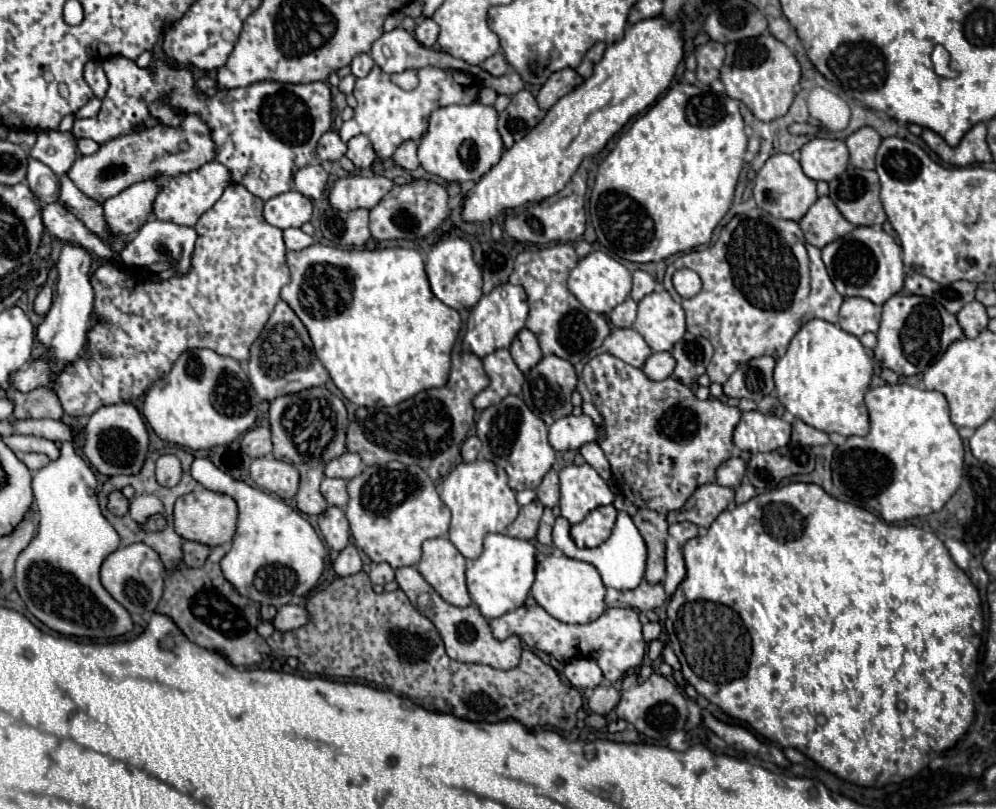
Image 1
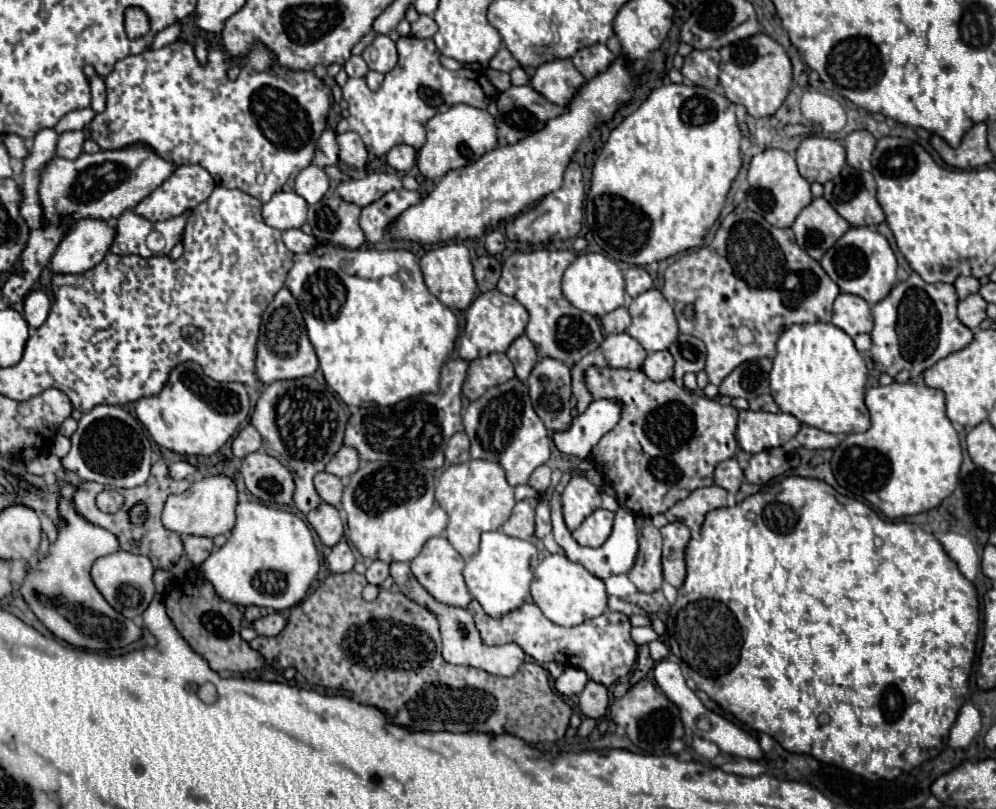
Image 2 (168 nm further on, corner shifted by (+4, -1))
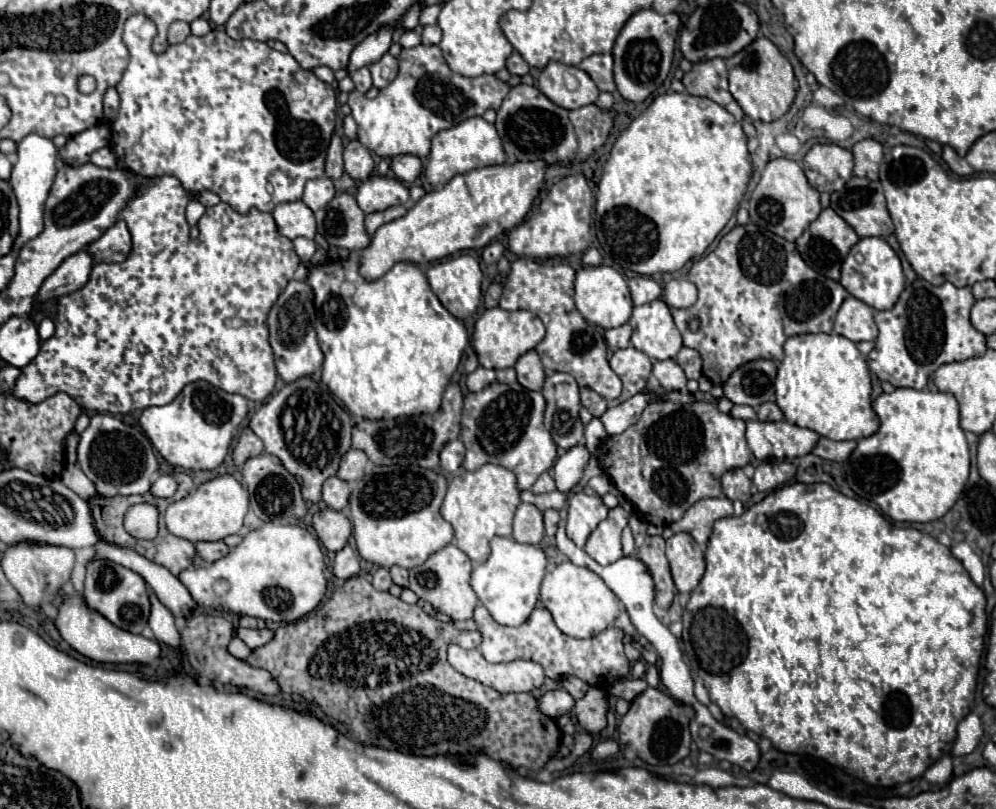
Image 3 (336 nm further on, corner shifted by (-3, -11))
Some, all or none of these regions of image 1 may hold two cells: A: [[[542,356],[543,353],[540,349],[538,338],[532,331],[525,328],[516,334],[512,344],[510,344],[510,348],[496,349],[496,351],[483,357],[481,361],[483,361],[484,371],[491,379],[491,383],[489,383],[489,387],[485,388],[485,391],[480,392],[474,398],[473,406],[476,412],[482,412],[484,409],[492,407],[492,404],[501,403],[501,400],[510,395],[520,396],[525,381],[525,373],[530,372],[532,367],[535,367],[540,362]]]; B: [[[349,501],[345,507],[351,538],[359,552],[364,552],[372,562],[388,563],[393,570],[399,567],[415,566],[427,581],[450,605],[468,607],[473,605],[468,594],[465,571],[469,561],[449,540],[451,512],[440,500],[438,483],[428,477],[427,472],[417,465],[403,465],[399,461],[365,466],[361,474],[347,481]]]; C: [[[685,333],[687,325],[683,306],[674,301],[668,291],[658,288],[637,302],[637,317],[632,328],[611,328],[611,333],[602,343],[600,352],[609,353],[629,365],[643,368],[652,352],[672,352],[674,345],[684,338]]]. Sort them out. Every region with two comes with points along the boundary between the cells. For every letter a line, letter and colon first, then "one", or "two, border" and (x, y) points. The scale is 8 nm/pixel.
A: two, border (509, 348), (508, 351), (511, 358), (524, 374)
B: two, border (447, 537), (436, 536), (429, 538), (421, 547), (421, 555), (416, 566)
C: two, border (631, 328), (643, 339), (653, 351)

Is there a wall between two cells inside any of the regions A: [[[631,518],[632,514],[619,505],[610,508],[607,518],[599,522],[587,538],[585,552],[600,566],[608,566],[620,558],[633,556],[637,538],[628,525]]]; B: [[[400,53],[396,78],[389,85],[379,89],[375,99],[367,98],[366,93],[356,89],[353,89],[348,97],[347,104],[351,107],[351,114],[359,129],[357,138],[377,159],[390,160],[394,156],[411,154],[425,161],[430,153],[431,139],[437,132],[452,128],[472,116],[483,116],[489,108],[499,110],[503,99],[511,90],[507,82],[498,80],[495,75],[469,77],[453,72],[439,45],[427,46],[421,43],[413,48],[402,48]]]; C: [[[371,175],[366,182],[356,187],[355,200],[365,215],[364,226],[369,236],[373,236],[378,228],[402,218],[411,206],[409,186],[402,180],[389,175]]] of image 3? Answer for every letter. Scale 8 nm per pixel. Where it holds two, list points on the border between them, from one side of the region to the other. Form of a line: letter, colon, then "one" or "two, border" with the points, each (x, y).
A: two, border (628, 525), (621, 532), (621, 551), (624, 556)
B: one
C: two, border (408, 207), (398, 204), (366, 214)

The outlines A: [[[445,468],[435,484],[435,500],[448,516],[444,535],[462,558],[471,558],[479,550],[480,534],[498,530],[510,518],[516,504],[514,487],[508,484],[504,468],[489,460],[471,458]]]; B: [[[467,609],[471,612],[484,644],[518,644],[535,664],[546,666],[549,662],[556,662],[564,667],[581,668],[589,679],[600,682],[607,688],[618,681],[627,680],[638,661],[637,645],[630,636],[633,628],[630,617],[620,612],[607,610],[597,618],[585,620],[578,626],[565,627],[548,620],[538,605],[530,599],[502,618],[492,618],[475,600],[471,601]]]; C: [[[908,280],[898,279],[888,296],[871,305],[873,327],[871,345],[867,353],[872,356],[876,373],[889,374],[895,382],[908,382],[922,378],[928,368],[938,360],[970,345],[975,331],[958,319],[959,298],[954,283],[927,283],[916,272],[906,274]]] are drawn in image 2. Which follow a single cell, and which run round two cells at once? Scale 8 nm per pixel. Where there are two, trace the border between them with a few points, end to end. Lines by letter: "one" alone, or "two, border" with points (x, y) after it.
A: one
B: one
C: one

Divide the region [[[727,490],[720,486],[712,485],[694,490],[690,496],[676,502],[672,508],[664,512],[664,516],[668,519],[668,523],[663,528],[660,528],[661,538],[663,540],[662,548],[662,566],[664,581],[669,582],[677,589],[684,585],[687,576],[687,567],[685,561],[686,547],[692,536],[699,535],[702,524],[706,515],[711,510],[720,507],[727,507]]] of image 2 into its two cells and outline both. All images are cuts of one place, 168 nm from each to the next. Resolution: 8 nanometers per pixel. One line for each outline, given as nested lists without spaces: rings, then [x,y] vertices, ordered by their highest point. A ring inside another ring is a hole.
[[[712,485],[694,490],[690,496],[676,502],[672,508],[664,512],[668,522],[683,522],[688,526],[692,536],[699,535],[706,515],[711,510],[727,507],[727,490]]]
[[[671,522],[659,529],[663,540],[662,566],[664,581],[677,589],[684,585],[687,576],[685,551],[692,537],[683,522]]]

